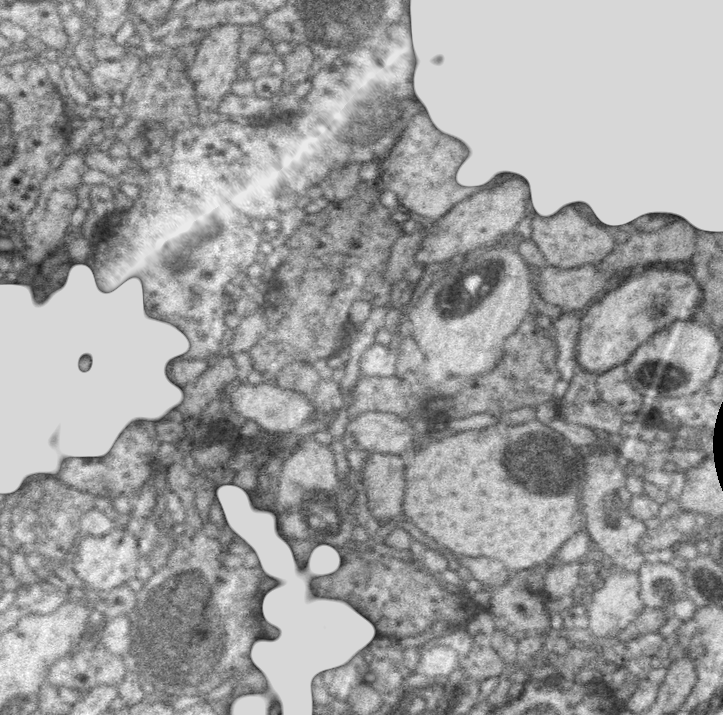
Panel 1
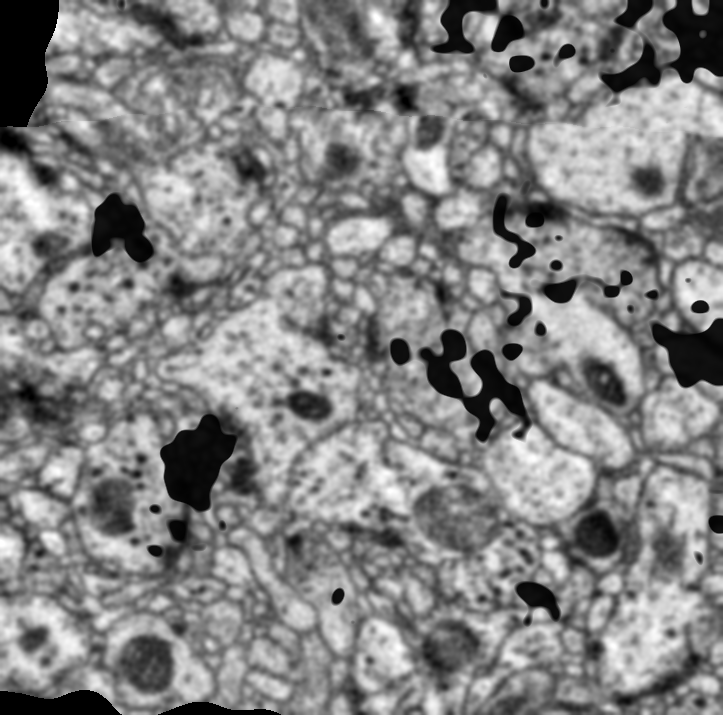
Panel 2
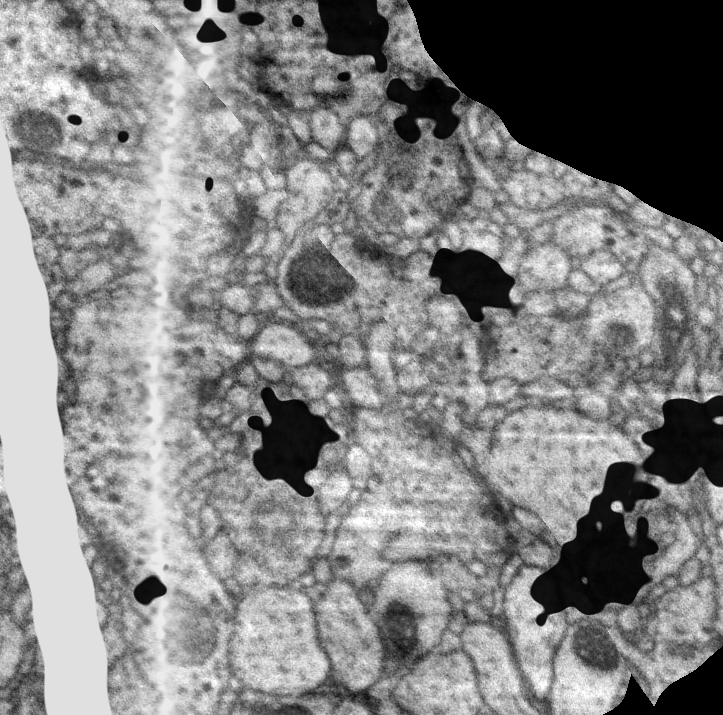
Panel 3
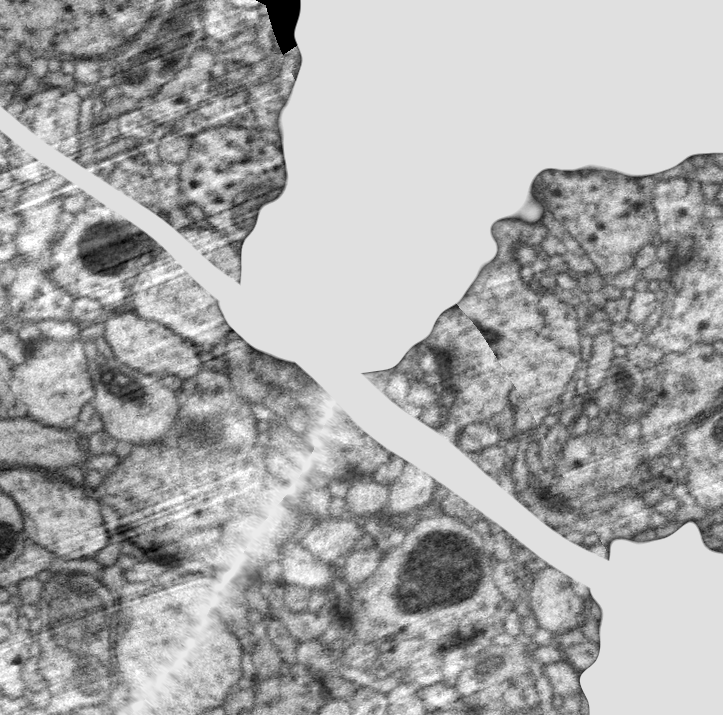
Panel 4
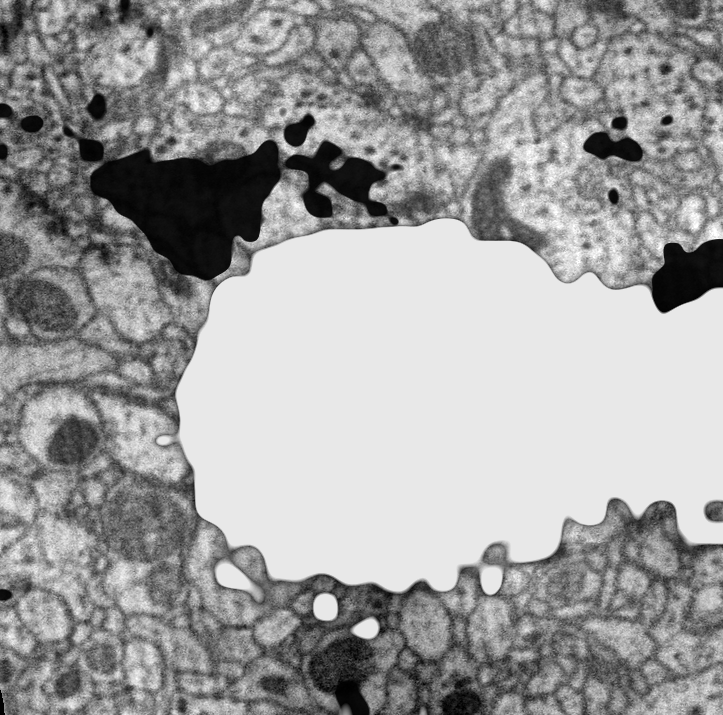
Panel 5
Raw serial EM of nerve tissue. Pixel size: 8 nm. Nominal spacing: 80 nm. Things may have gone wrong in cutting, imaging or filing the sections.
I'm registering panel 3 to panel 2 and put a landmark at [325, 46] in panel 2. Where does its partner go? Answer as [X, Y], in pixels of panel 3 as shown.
[365, 187]

